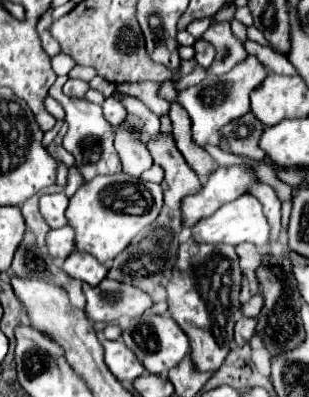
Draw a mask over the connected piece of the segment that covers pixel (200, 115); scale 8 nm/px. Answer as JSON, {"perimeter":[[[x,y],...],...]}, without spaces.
{"perimeter":[[[249,54],[243,62],[239,62],[231,72],[221,76],[207,76],[199,84],[185,88],[183,92],[171,94],[171,100],[177,100],[191,116],[193,122],[193,140],[197,144],[219,144],[219,128],[229,124],[231,120],[249,112],[249,94],[257,88],[267,76],[267,68],[257,60],[257,56]]]}

